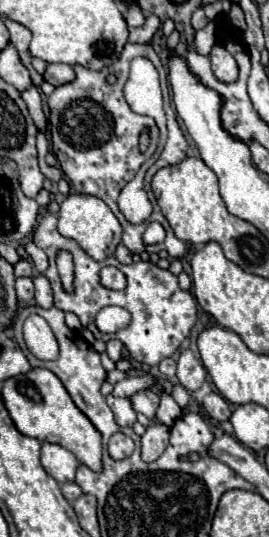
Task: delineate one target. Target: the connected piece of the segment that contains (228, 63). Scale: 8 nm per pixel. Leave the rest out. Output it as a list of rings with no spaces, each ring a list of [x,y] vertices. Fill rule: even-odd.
[[[216,44],[210,52],[210,60],[212,60],[212,72],[218,80],[222,82],[232,82],[238,76],[238,64],[232,58],[232,54],[222,46]]]

